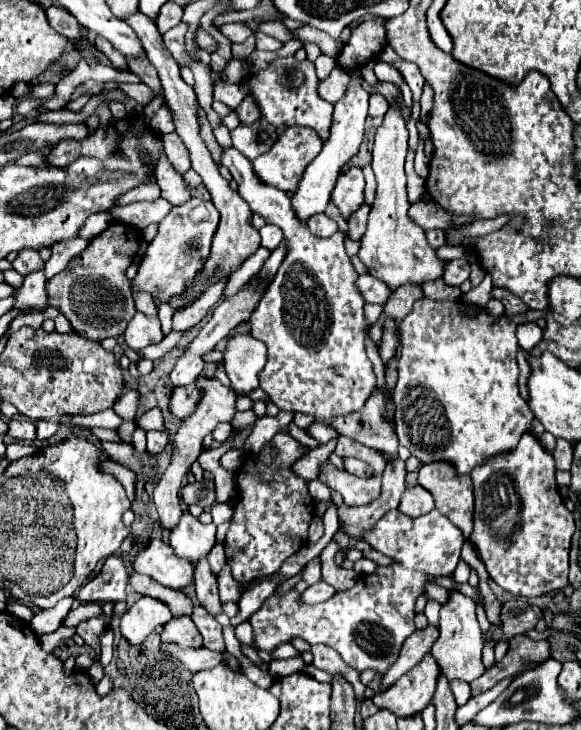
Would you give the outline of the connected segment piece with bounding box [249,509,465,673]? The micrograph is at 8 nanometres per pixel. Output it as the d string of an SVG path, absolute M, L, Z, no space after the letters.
M397 509L387 511L371 529L367 529L361 535L363 541L367 541L373 549L379 549L383 555L393 559L393 565L387 567L377 567L369 575L359 575L355 587L335 593L331 599L317 603L317 605L307 605L301 601L301 595L295 589L289 589L285 593L273 593L259 611L255 611L249 617L249 623L253 627L253 649L257 651L275 651L281 643L289 643L295 637L301 637L309 645L329 645L333 647L345 663L351 663L357 671L365 669L375 669L377 673L383 673L391 663L395 663L399 655L399 647L403 641L415 631L415 601L419 595L425 593L425 585L431 583L435 577L451 577L459 563L461 555L461 545L465 543L463 533L455 529L451 521L445 519L439 511L431 511L427 515L421 515L417 519L407 519L407 515L399 513Z

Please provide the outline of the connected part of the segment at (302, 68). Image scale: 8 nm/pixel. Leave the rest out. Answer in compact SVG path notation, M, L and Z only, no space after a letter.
M285 57L277 59L269 65L269 69L259 71L251 75L249 79L249 93L255 97L261 115L275 127L279 125L303 125L311 127L317 131L321 141L329 139L329 127L331 127L331 113L333 113L333 103L327 103L319 99L315 87L317 87L317 75L313 71L311 61L297 61L295 57Z

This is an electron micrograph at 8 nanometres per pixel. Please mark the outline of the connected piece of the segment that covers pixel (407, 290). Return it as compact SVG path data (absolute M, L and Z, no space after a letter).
M405 283L405 285L401 285L387 299L387 303L383 305L383 317L395 317L397 323L401 323L403 315L407 315L407 311L411 311L413 303L417 299L421 299L421 297L423 297L421 285L417 285L417 283Z

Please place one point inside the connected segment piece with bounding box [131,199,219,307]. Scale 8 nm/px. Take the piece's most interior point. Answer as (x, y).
(178, 252)

